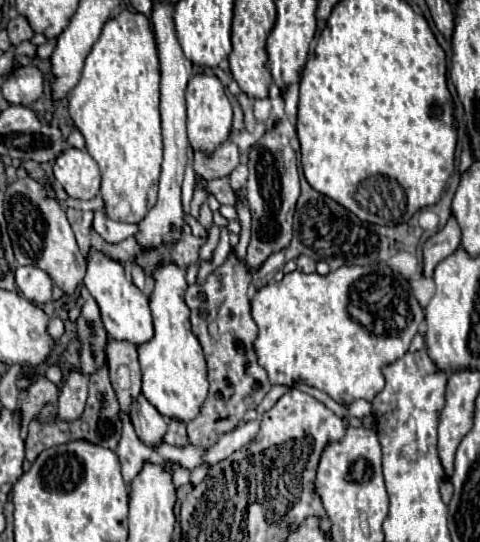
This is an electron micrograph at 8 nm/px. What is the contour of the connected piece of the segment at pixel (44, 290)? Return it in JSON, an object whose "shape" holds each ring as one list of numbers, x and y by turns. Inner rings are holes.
{"shape":[[20,266,16,270,16,286,30,302,44,304,52,300,52,280,38,266]]}

